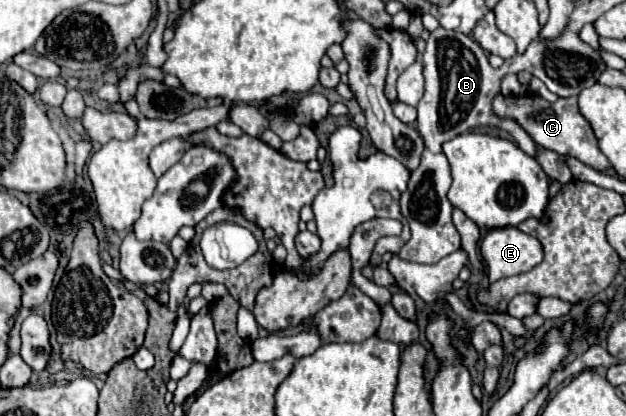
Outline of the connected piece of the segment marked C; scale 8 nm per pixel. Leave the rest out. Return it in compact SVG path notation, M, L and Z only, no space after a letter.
M502 92L496 94L496 98L492 100L492 114L500 116L500 118L510 118L514 122L518 122L526 134L540 146L546 150L554 150L556 154L562 156L574 156L580 162L584 162L586 166L604 172L610 162L608 158L600 152L596 136L592 132L590 122L580 114L576 98L558 98L554 104L536 96L536 94L524 94L524 96L504 96Z

